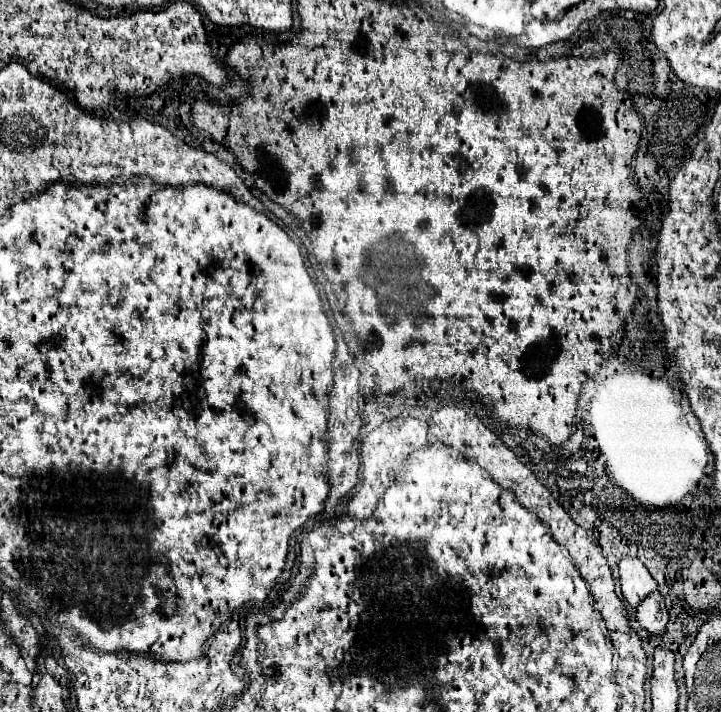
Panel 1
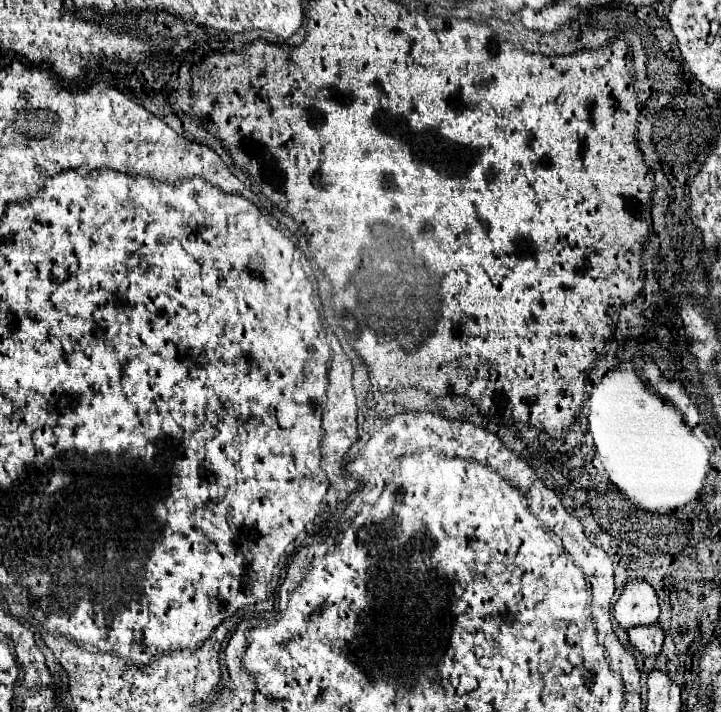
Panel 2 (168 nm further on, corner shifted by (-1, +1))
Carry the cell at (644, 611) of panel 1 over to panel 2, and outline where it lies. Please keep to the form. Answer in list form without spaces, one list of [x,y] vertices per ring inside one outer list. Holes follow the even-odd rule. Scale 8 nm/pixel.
[[[660,624],[656,626],[636,626],[632,630],[628,630],[628,640],[630,646],[638,652],[642,652],[644,656],[658,656],[662,650],[662,640],[664,640],[664,632],[660,628]]]

